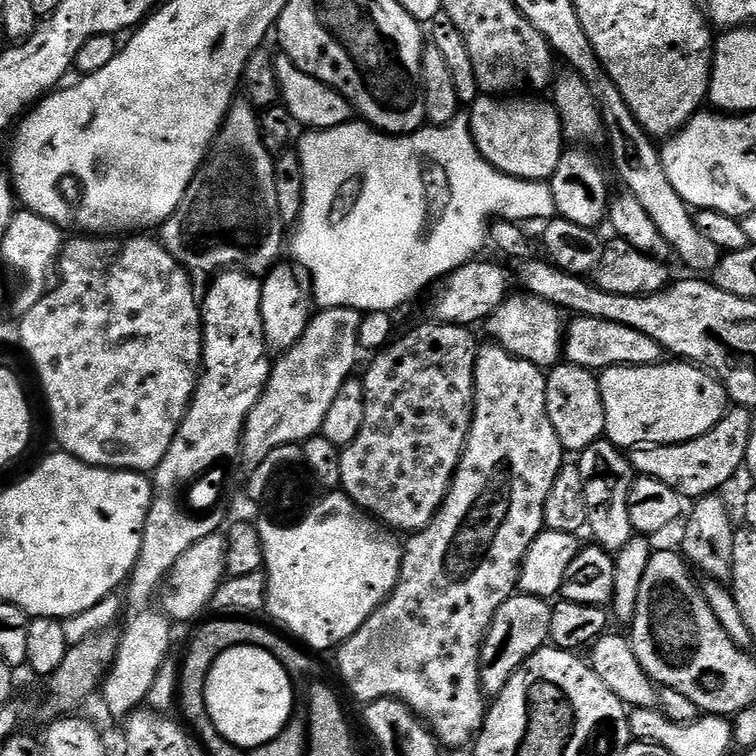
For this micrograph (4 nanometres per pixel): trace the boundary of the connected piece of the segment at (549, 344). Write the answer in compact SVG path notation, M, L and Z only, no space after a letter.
M512 294L505 298L498 306L498 310L494 310L488 316L486 327L499 347L511 352L514 356L530 361L531 364L537 364L541 370L547 369L555 365L562 356L561 309L537 296L519 295Z

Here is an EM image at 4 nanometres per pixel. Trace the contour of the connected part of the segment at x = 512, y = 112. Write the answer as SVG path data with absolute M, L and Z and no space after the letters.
M477 98L471 101L470 131L476 148L500 172L520 180L551 181L566 151L564 127L555 104L520 98Z

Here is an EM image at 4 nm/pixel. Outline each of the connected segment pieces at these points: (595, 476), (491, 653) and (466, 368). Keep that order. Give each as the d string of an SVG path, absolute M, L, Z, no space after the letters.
M601 438L595 440L589 448L584 449L578 456L578 467L584 479L584 493L586 494L586 506L588 507L587 531L592 531L592 536L597 545L605 550L619 550L626 542L630 542L634 535L634 529L628 513L628 491L634 479L634 468L628 465L628 460L623 451L617 448L611 440Z
M513 594L492 615L492 625L484 634L484 642L480 646L480 666L482 684L485 689L499 690L512 677L516 669L524 665L524 660L533 656L538 649L549 643L550 614L552 604L539 595L520 596Z
M431 323L414 329L405 338L404 349L393 368L391 358L380 354L369 366L368 373L362 376L362 430L340 453L340 483L348 499L389 529L405 528L408 534L427 526L448 496L452 477L460 467L464 445L468 442L476 395L478 343L472 337L473 329L463 324Z

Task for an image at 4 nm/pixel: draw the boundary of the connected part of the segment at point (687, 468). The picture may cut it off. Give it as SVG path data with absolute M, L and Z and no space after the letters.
M732 406L725 411L724 417L706 434L702 434L693 440L687 440L684 444L662 444L648 446L639 453L639 471L645 476L652 476L661 480L666 486L676 489L685 498L699 498L709 494L719 493L720 487L735 474L739 468L743 469L748 454L748 439L754 430L752 424L753 413L743 406Z

